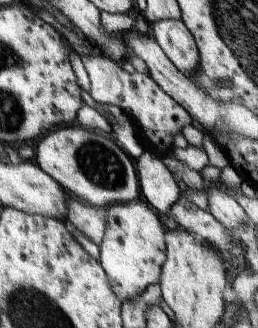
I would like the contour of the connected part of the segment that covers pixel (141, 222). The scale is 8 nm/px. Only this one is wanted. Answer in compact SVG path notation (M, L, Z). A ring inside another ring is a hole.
M145 200L116 203L107 209L106 230L99 245L99 263L115 297L124 301L148 297L150 289L160 282L160 273L166 260L166 228L163 219Z

